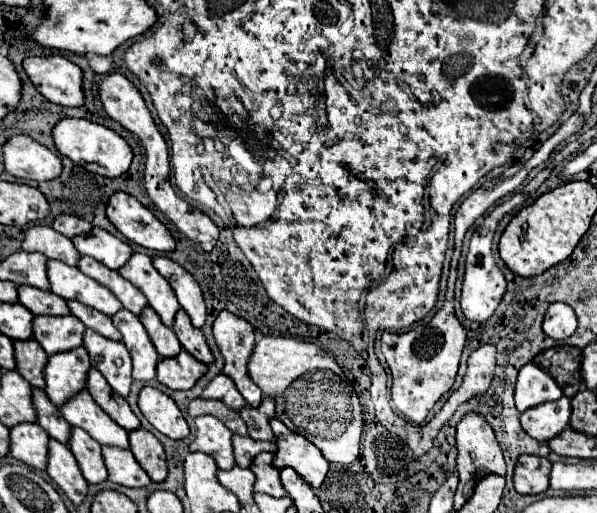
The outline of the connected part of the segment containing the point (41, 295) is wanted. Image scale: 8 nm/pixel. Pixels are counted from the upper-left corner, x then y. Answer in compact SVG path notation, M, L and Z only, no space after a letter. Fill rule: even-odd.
M21 286L19 288L19 302L29 308L35 316L67 316L69 308L63 298L49 290L39 290L33 286Z

